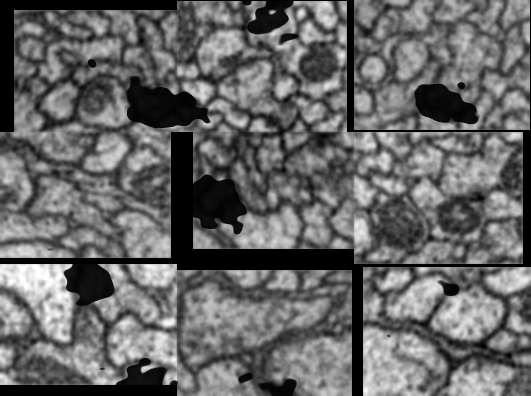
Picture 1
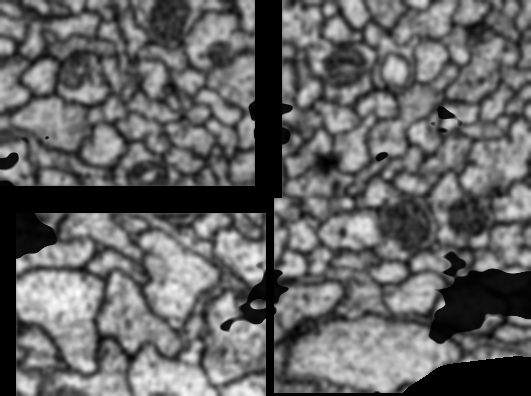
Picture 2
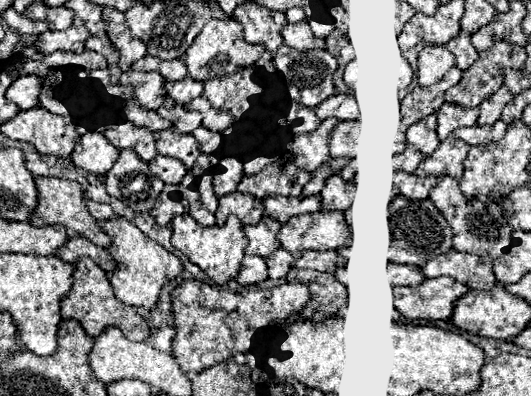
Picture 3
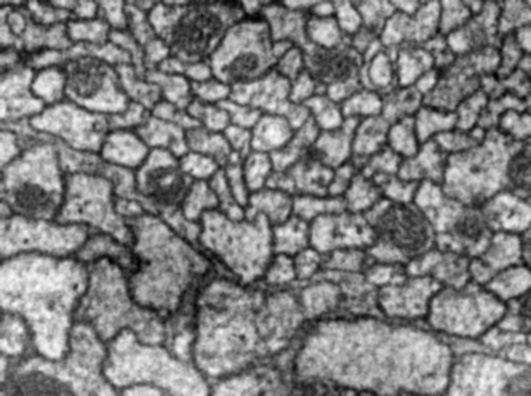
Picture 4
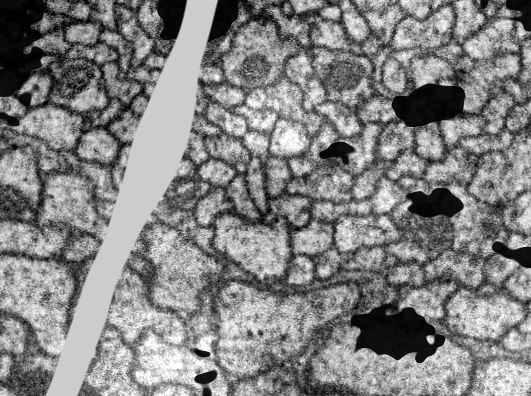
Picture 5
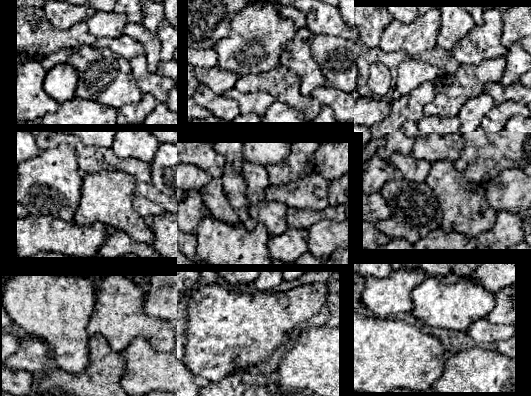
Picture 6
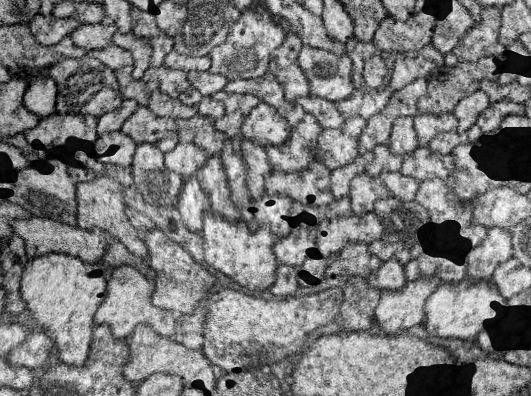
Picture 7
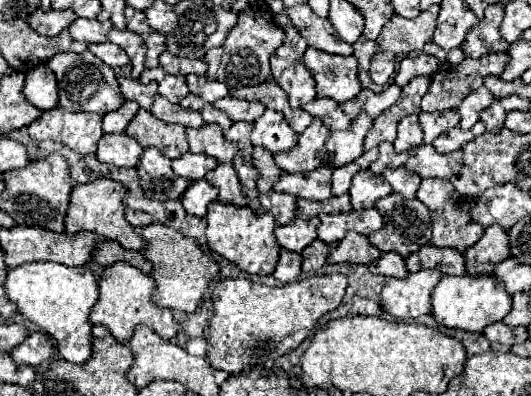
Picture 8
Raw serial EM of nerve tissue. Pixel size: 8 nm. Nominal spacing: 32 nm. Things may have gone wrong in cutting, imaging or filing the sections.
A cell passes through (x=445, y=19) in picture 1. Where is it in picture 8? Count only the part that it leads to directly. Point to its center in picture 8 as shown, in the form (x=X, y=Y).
(x=457, y=18)

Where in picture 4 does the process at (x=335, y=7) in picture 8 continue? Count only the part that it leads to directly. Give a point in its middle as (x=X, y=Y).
(x=349, y=20)

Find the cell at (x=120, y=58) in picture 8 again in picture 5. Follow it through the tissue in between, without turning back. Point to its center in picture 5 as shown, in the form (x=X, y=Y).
(x=99, y=54)

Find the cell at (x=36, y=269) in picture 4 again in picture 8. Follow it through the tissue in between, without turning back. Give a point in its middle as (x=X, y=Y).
(x=57, y=299)

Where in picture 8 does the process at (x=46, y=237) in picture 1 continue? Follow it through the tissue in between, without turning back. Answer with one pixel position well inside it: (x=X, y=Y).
(x=23, y=244)

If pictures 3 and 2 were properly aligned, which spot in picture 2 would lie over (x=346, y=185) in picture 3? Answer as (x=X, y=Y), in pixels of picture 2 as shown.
(x=387, y=185)

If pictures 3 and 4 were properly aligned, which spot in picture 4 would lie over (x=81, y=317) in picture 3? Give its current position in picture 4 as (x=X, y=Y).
(x=93, y=319)

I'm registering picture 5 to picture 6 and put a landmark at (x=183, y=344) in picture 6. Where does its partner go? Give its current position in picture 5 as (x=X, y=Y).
(x=217, y=342)

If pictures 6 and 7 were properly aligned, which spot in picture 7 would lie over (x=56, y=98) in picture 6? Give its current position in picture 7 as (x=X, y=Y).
(x=37, y=114)

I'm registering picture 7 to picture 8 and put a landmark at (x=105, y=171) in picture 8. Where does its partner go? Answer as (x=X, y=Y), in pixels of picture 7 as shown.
(x=104, y=170)

